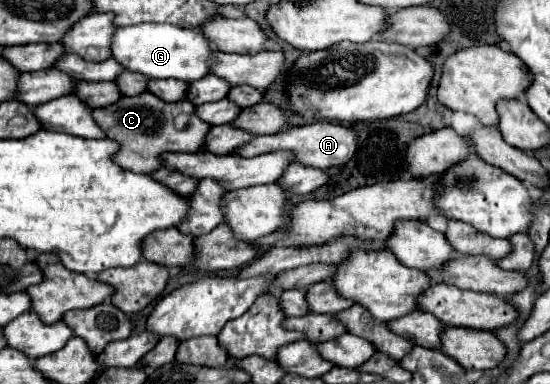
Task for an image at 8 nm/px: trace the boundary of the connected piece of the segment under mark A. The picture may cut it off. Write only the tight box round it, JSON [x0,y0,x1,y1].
[233,121,357,169]

